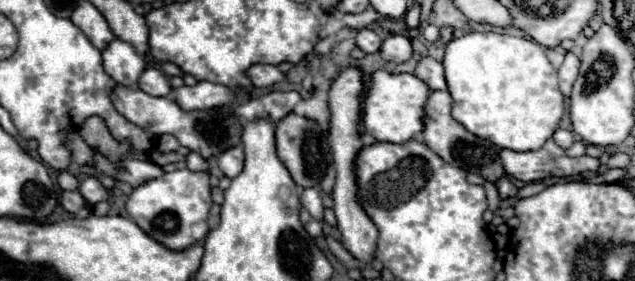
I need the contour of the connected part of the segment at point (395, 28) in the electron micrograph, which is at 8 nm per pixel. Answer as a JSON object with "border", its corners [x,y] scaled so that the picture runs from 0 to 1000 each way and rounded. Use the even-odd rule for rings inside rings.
{"border":[[[597,64],[594,82],[608,110],[614,117],[630,117],[633,110],[643,107],[638,71],[630,71],[628,78],[617,78],[609,68]]]}

